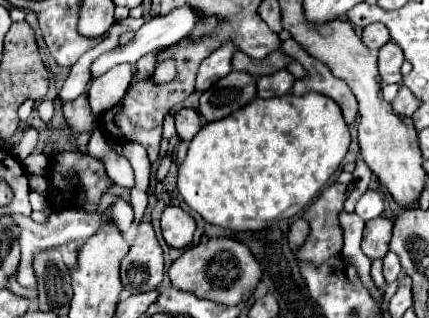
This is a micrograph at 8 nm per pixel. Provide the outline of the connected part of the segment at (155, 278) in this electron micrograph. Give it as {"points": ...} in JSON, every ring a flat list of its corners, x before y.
{"points":[[151,222,139,224,139,234,121,262,121,282,131,294,155,290,163,280,163,250]]}

